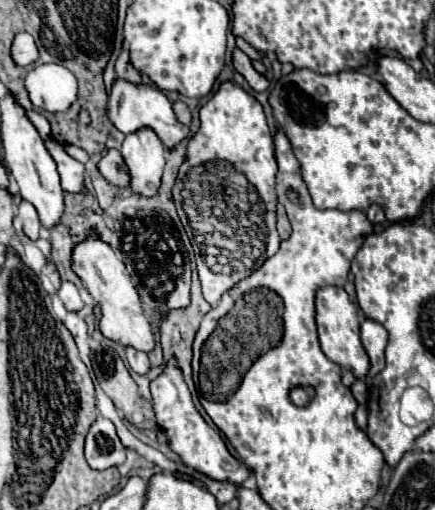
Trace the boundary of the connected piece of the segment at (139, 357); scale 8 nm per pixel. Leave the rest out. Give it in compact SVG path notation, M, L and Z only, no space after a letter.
M129 348L125 352L127 352L127 362L129 362L133 372L137 372L137 374L147 374L149 372L151 364L149 364L149 358L147 358L145 352L139 352L139 350L133 350L133 348Z

